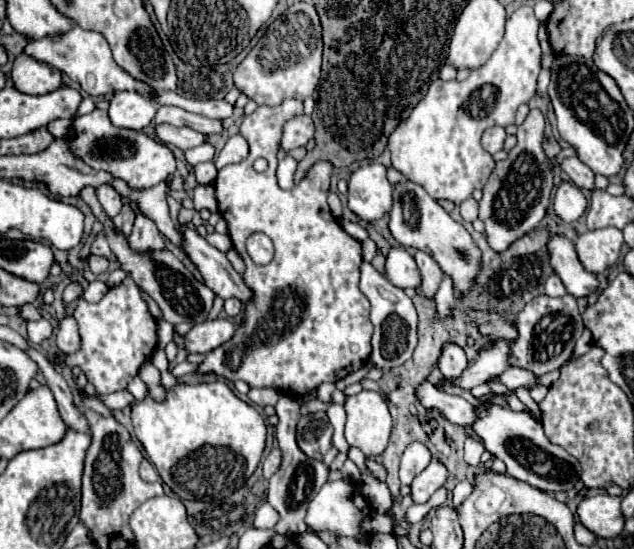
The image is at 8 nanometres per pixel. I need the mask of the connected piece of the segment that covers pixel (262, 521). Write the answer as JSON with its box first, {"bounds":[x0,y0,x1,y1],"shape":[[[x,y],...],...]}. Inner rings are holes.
{"bounds":[253,503,279,529],"shape":[[[261,503],[259,509],[257,509],[257,515],[255,515],[255,523],[253,525],[259,527],[259,529],[271,529],[277,521],[279,521],[277,511],[269,503]]]}

